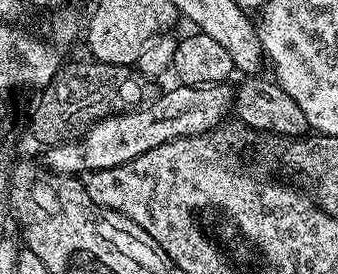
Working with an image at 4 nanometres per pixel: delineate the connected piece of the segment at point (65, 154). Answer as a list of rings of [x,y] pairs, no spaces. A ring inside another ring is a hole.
[[[174,84],[174,89],[166,91],[162,97],[150,100],[126,113],[113,114],[94,123],[77,140],[48,146],[44,150],[44,168],[50,173],[88,175],[98,173],[131,159],[139,159],[147,151],[159,147],[177,137],[190,137],[218,128],[225,116],[230,116],[234,108],[235,89],[232,84],[183,85]],[[154,99],[154,101],[153,101]],[[153,101],[153,102],[152,102]]]

